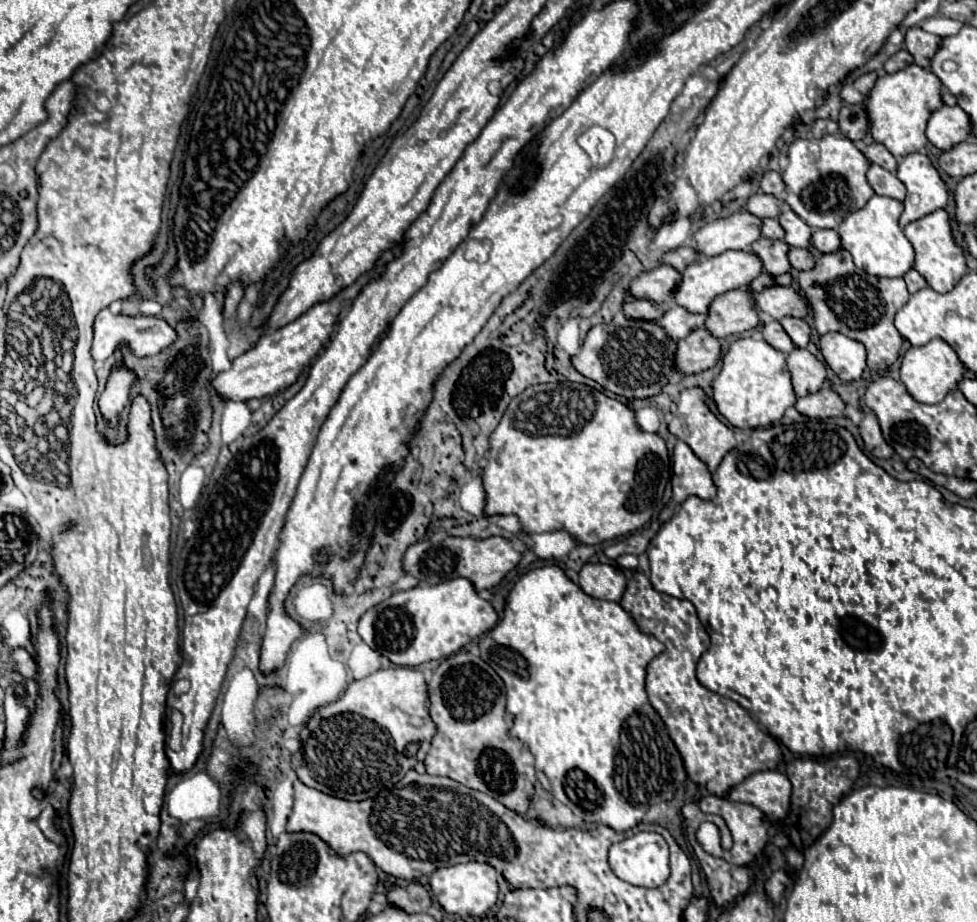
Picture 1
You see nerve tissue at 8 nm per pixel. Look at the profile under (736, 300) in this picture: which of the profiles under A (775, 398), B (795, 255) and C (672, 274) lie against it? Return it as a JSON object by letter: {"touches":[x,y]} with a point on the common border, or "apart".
{"A":{"touches":[745,332]},"B":"apart","C":"apart"}

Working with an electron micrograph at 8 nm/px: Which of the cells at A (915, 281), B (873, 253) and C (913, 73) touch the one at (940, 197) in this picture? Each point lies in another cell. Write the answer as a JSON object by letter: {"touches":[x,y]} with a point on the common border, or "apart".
{"A":"apart","B":{"touches":[900,215]},"C":{"touches":[911,153]}}

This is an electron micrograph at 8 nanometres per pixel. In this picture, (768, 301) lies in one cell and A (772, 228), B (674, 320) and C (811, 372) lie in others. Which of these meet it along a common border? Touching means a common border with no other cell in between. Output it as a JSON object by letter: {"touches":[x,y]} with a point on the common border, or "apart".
{"A":"apart","B":"apart","C":"apart"}

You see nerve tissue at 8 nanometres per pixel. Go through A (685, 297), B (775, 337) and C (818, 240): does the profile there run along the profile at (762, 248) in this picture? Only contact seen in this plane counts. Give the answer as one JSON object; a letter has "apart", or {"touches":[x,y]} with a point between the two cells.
{"A":{"touches":[759,258]},"B":"apart","C":"apart"}

